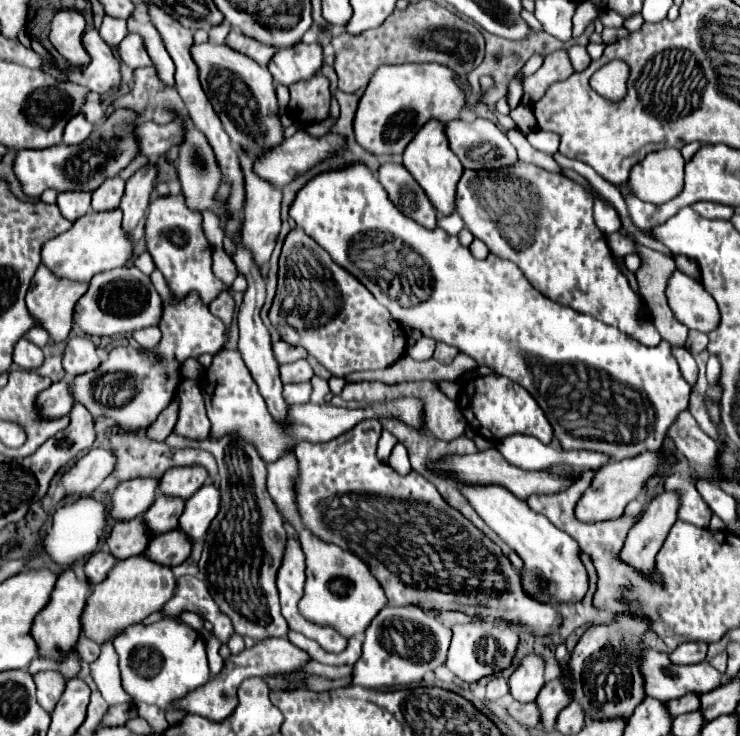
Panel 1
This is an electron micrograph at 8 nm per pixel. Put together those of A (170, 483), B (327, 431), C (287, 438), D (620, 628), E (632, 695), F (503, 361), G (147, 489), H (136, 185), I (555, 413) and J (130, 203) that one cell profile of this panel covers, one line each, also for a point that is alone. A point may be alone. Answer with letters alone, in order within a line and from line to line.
A
B C
D E
F I
G
H J

